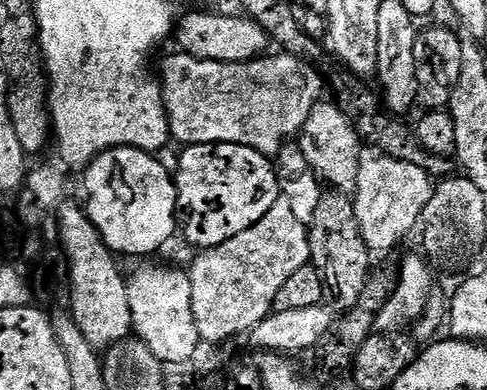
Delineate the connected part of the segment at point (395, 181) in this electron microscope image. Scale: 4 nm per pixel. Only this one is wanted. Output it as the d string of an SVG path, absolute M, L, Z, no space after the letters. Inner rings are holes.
M383 155L361 156L354 188L353 221L369 250L388 253L408 232L417 228L422 211L432 197L433 178L423 169Z

